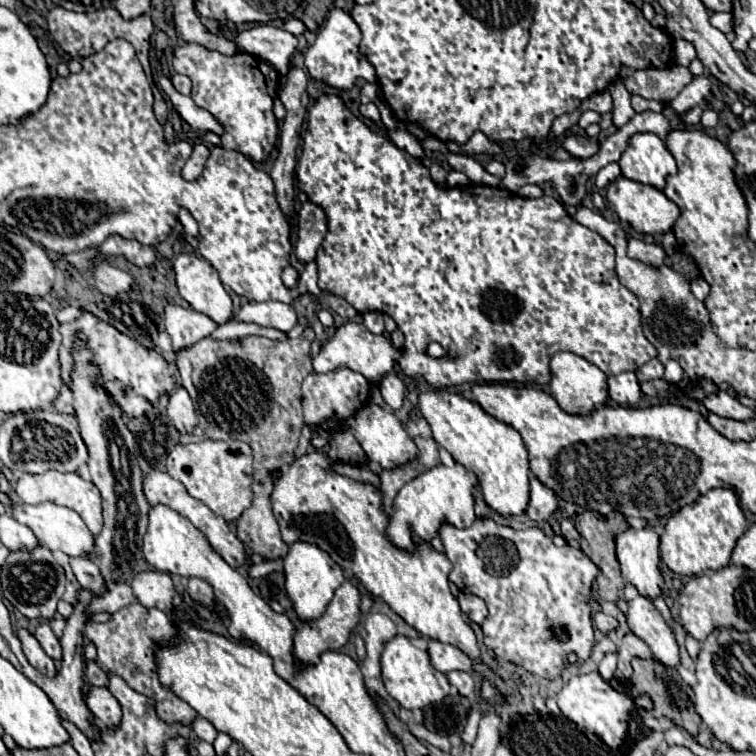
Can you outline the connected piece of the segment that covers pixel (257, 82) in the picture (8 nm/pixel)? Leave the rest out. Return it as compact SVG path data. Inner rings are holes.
M185 43L173 51L173 69L175 73L187 75L193 83L191 99L197 107L209 111L223 127L225 135L221 145L225 149L239 151L253 161L265 161L271 153L273 141L267 141L269 129L277 133L277 119L273 117L273 99L277 97L279 73L245 51L235 55L221 55L219 51L201 47L199 43Z

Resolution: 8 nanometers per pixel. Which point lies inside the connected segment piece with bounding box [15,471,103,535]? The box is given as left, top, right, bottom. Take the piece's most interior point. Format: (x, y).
(68, 489)

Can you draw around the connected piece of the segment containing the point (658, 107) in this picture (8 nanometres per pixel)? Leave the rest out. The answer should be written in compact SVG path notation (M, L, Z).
M632 95L631 107L633 107L637 113L647 111L647 109L655 109L655 112L660 113L663 109L663 104L660 101L655 103L653 100L647 100L639 95Z

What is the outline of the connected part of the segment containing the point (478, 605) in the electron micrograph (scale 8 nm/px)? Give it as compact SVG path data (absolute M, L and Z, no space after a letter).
M461 593L457 597L457 601L461 605L461 611L469 617L471 623L477 623L477 625L485 623L485 619L487 619L487 605L479 597L475 597L471 593Z

